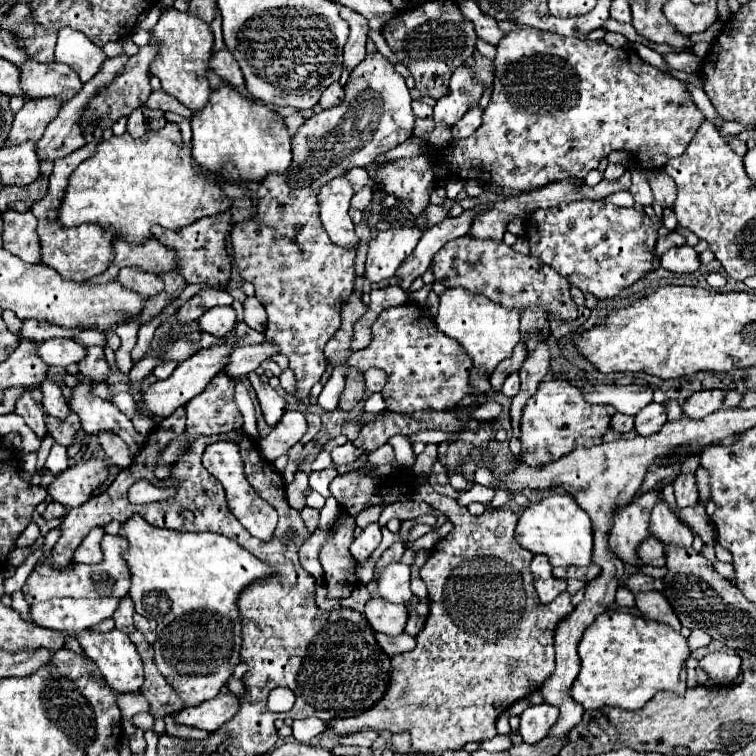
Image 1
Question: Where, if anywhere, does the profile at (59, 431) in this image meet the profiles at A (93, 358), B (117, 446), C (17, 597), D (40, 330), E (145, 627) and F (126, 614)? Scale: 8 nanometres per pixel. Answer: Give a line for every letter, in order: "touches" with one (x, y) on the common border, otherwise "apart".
A: apart
B: apart
C: apart
D: apart
E: apart
F: apart

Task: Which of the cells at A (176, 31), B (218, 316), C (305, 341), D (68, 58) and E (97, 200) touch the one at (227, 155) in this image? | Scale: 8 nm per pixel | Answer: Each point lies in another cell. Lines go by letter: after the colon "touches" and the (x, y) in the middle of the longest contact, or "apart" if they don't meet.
A: touches (206, 103)
B: apart
C: touches (286, 169)
D: apart
E: touches (200, 165)

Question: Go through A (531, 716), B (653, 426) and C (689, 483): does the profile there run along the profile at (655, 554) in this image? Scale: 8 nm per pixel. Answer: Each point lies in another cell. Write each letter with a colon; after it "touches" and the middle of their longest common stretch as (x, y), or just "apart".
A: apart
B: apart
C: apart

